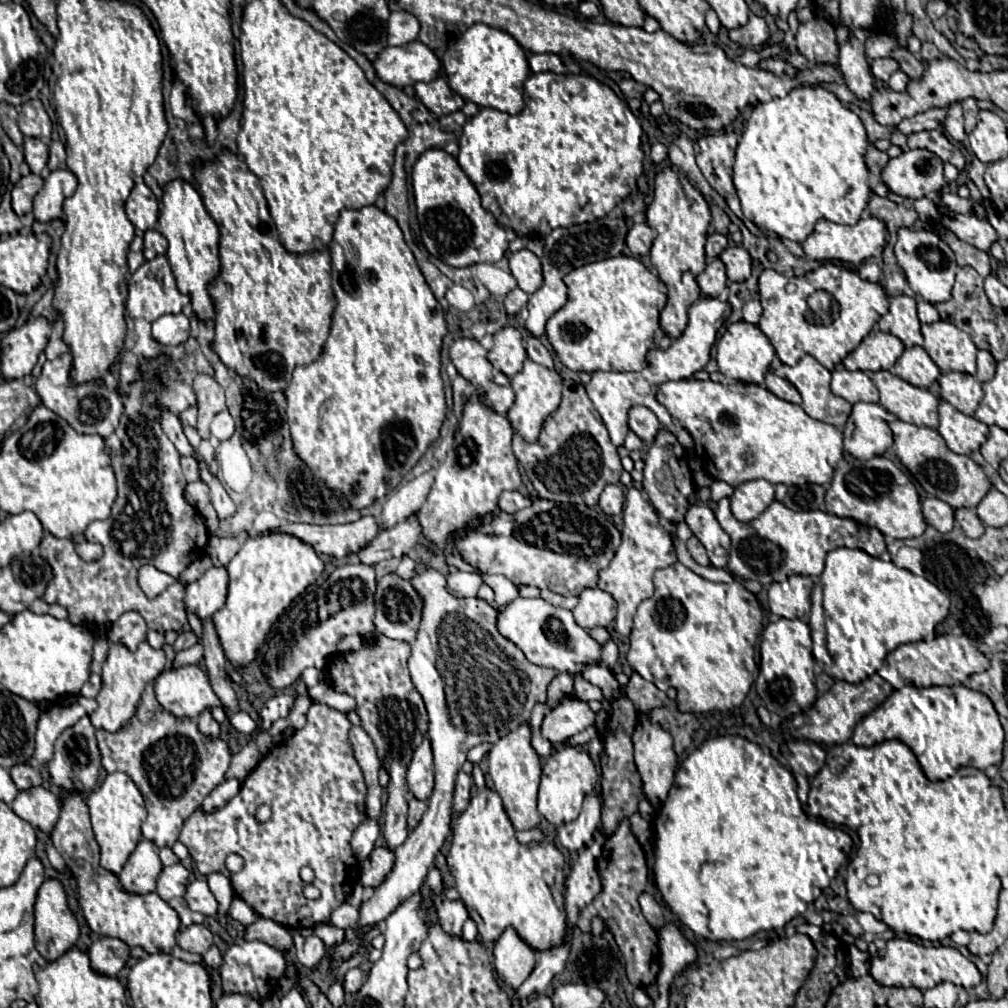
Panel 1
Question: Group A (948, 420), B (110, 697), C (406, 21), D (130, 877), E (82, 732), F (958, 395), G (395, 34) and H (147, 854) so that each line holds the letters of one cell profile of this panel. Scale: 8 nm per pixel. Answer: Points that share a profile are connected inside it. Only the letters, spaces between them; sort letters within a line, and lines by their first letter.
A
B
C G
D H
E
F

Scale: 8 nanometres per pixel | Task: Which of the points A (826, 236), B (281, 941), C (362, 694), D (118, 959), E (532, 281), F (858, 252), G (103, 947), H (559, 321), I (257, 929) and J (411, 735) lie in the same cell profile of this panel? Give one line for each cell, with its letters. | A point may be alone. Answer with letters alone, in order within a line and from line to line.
A F
B I
C J
D G
E
H

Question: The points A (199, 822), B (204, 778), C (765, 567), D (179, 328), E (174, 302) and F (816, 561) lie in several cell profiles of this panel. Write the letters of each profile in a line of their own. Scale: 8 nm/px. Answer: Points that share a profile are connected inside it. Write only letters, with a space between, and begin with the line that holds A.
A
B
C F
D
E

